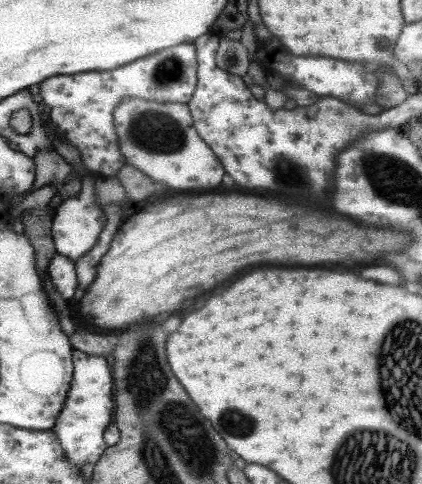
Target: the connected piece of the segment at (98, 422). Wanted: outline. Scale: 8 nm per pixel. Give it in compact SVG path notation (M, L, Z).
M75 351L73 362L71 390L63 410L60 410L53 432L66 454L66 460L72 462L74 468L82 468L84 464L96 464L107 450L104 436L107 428L114 422L115 379L108 368L107 358Z

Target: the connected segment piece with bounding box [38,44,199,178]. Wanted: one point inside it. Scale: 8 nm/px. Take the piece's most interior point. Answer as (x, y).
(83, 106)

